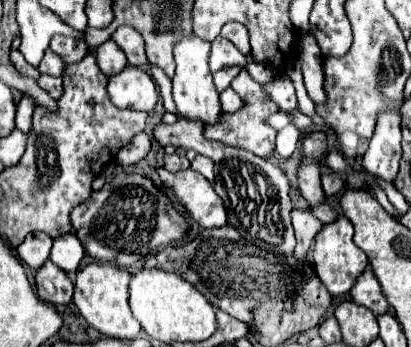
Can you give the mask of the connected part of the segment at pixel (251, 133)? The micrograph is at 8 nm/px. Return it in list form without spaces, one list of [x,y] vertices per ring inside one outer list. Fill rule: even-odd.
[[[241,70],[241,74],[233,80],[233,88],[241,96],[245,106],[233,114],[223,114],[221,116],[223,120],[219,120],[217,124],[205,124],[203,134],[211,140],[221,140],[223,144],[229,144],[229,146],[237,146],[237,148],[241,146],[241,148],[245,148],[261,158],[271,158],[275,154],[277,130],[267,124],[267,116],[279,112],[277,104],[265,94],[265,86],[255,82],[247,70]]]

